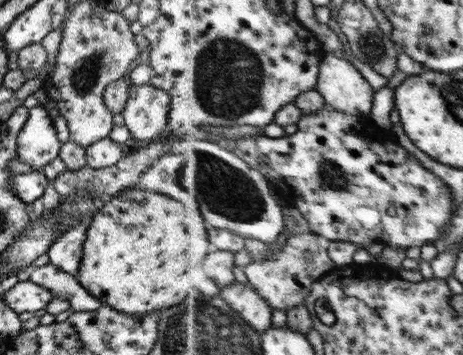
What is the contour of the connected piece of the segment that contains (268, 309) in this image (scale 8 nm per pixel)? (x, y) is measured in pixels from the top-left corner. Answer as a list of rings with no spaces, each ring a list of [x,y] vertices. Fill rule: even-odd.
[[[233,283],[222,290],[222,296],[260,333],[274,326],[274,306],[267,302],[251,283]]]

